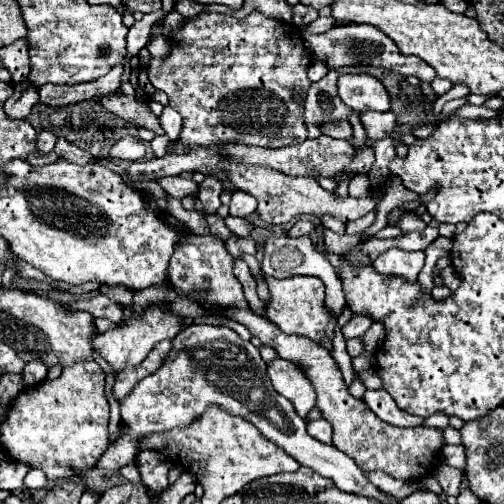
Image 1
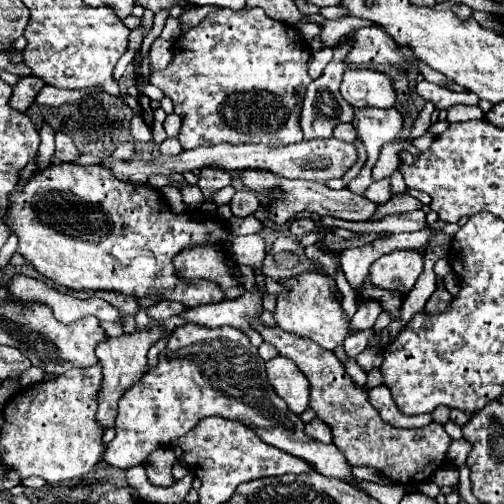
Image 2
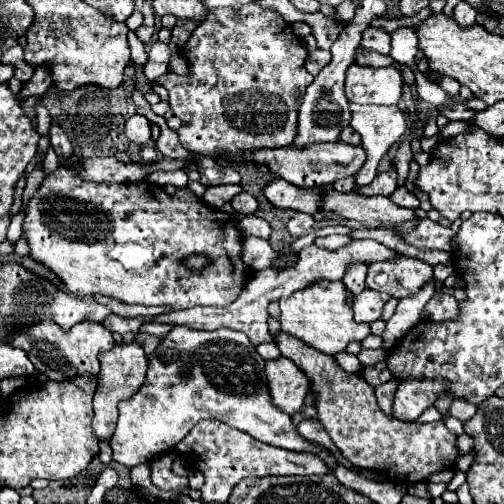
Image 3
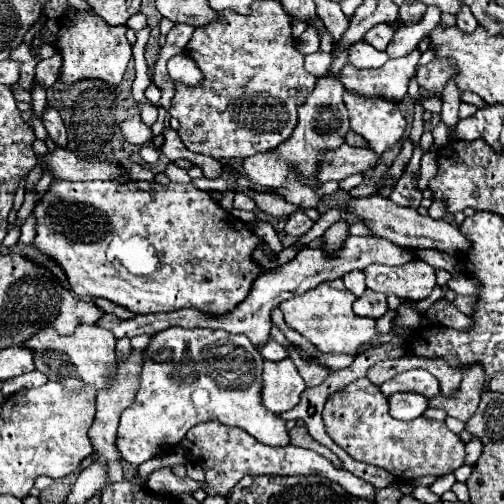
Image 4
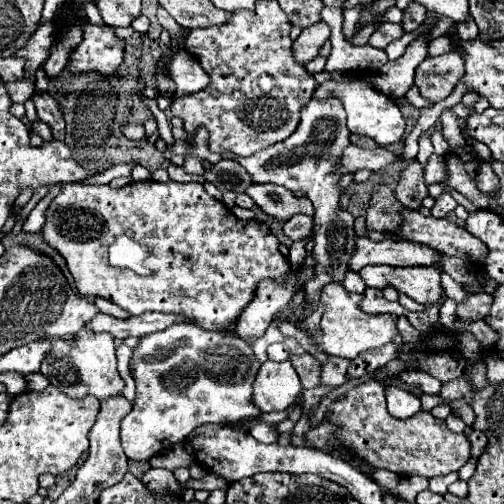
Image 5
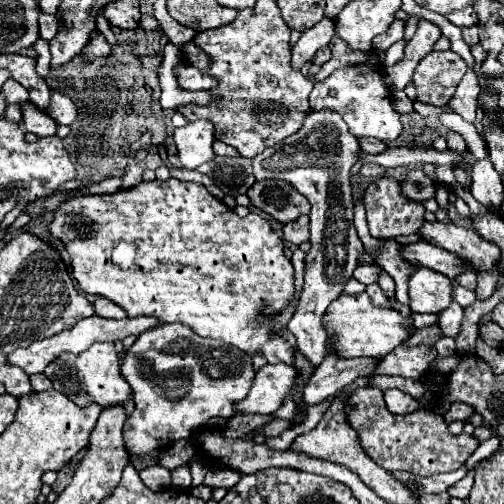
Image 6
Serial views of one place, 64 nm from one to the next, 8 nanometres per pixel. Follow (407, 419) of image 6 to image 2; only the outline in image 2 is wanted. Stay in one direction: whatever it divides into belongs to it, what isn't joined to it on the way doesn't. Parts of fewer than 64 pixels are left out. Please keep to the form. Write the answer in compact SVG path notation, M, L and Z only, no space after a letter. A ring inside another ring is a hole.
M256 324L256 328L260 328L262 338L270 342L280 356L290 358L304 372L310 382L310 408L316 412L318 420L330 426L336 448L344 452L352 466L376 468L396 484L418 484L428 480L436 468L450 462L448 448L452 438L446 434L444 424L430 422L422 428L396 428L384 422L376 408L372 408L368 390L354 384L334 352L312 344L312 340L288 336L288 332L280 332L280 328L268 328L262 324Z

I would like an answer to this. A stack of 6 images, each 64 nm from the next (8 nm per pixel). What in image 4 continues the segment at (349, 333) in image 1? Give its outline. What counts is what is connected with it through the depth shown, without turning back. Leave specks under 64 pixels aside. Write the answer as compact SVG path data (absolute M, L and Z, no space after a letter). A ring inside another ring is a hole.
M366 288L366 292L356 300L354 304L354 312L358 316L368 316L368 318L380 318L388 312L388 304L386 304L386 296L380 292L372 292L370 288Z

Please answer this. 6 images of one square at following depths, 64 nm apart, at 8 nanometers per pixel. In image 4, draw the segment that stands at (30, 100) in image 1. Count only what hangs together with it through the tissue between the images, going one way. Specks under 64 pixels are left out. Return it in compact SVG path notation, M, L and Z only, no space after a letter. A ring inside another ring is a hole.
M54 52L52 58L42 60L36 66L36 82L38 84L44 84L46 88L50 88L58 80L58 76L60 76L60 64L62 64L60 52Z

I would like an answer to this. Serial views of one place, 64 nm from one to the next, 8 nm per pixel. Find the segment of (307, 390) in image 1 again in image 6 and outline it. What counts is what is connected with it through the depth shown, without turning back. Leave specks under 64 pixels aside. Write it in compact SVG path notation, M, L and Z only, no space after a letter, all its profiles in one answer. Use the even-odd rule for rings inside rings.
M266 364L256 372L254 384L244 400L236 404L238 414L272 414L294 384L296 370L288 364Z

